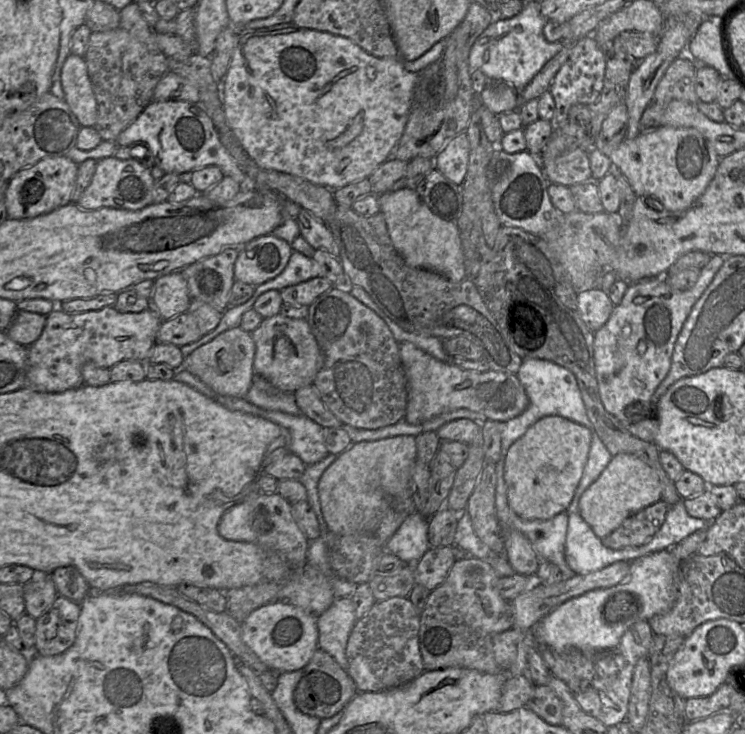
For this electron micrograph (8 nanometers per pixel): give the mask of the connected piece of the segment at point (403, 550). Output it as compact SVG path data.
M420 513L408 515L387 541L385 550L407 564L415 564L430 548L428 541L429 518Z

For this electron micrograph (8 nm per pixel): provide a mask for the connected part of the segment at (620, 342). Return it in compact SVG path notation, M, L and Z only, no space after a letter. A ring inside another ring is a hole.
M711 255L709 262L701 269L697 282L687 291L672 289L665 276L629 284L622 301L614 306L608 321L594 333L593 353L600 399L606 411L616 417L625 428L630 423L625 409L635 402L649 403L655 390L667 376L678 335L694 304L723 265L725 257L729 256Z

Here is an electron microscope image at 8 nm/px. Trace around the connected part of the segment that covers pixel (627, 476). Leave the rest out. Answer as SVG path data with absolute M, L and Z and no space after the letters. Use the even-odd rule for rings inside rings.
M627 453L612 456L611 461L582 494L579 512L595 535L603 539L616 530L625 519L661 500L657 473L641 459Z

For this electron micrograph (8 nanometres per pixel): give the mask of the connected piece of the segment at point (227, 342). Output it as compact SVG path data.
M240 327L228 329L184 358L182 368L193 374L216 393L244 398L253 383L255 343Z

